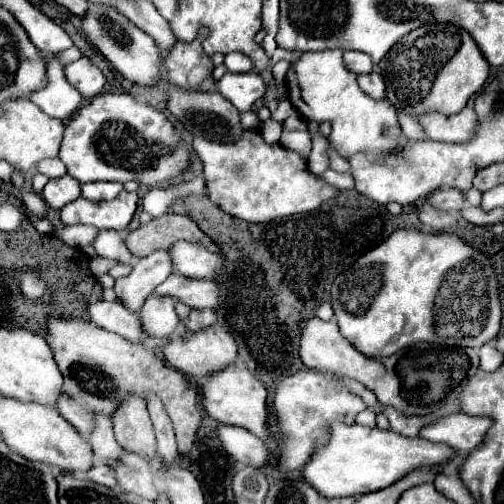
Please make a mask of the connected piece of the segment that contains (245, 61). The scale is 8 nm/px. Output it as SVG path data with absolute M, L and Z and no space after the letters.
M233 51L233 53L227 53L224 58L224 64L227 65L228 71L235 73L253 71L253 61L251 61L247 55L243 55L243 53L237 53L237 51Z

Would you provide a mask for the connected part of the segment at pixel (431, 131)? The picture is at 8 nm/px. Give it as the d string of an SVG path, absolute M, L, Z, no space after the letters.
M465 107L461 113L455 113L449 117L441 113L429 113L417 119L433 141L463 143L473 139L477 133L477 115L471 107Z

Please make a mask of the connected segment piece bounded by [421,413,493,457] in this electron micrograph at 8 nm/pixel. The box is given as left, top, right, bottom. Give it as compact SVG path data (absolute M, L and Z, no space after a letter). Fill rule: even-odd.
M455 413L437 419L433 425L421 429L421 437L451 445L461 457L473 451L493 425L491 417L473 417L467 413Z

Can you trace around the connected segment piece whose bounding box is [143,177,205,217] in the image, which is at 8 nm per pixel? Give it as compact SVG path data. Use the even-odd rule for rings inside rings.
M197 177L193 181L185 181L181 185L173 185L173 187L167 187L167 189L149 189L143 195L143 209L149 215L159 217L175 203L175 199L189 197L189 195L195 195L195 193L205 193L203 177Z

